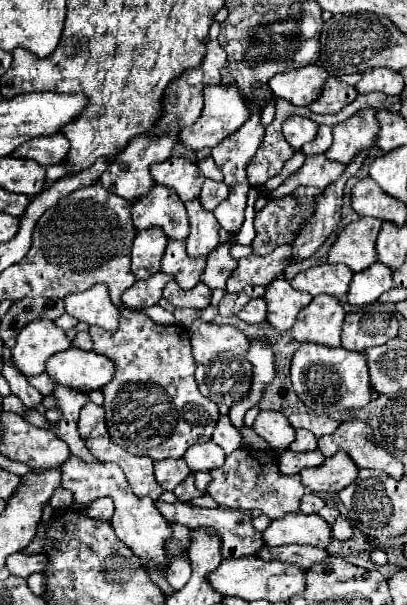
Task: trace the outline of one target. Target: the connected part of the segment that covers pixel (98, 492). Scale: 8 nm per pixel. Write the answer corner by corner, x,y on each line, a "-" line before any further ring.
70,456
62,468
62,486
72,492
76,508
86,508
90,502
94,502
96,498
102,498
102,496
112,498
114,508
116,508
116,512
112,516
112,528
114,528
116,536
126,546
130,546
140,560
154,560
160,564
168,564
166,552
164,552
164,542
172,536
172,528
164,520
160,510
156,508
156,502
152,498
138,498
130,490
120,466
116,466
112,462
92,462
90,464
76,456

